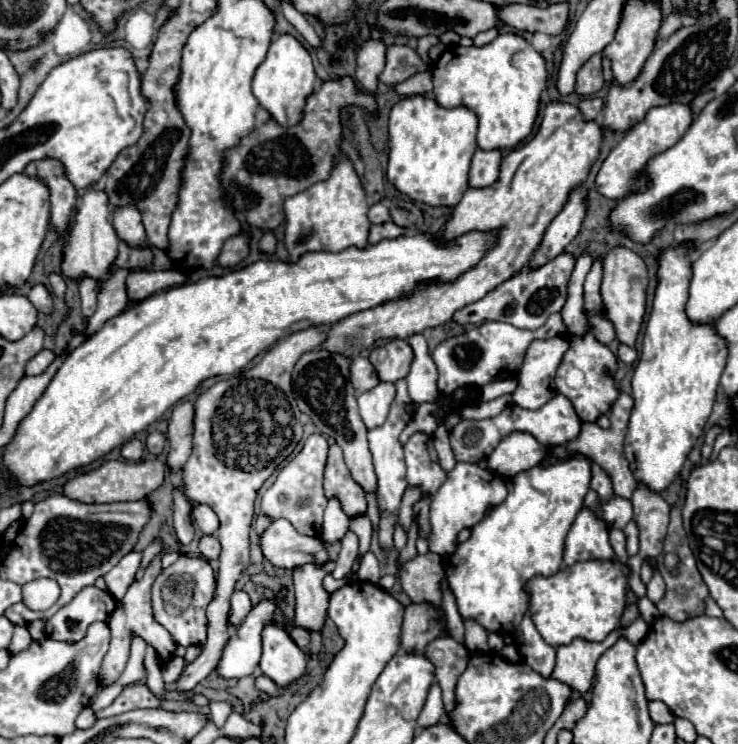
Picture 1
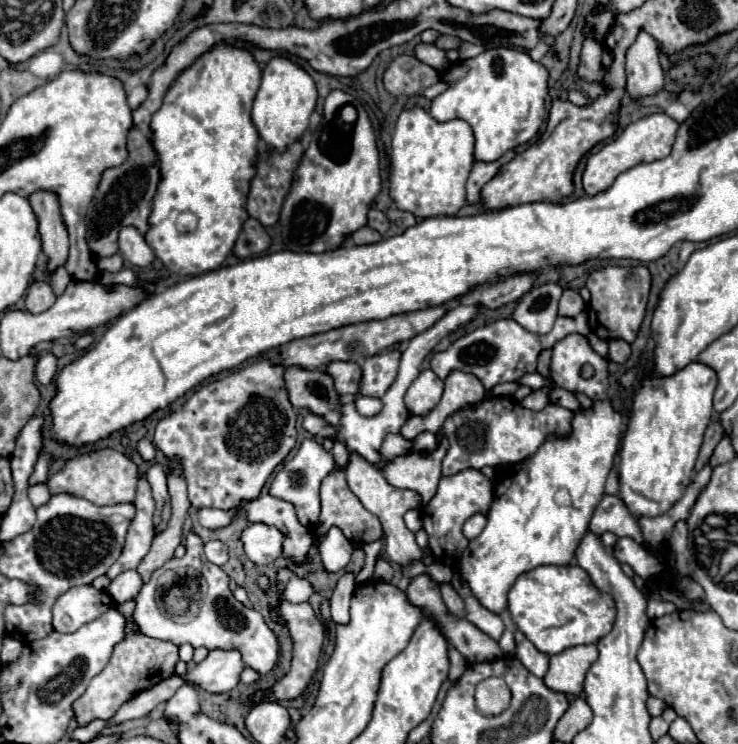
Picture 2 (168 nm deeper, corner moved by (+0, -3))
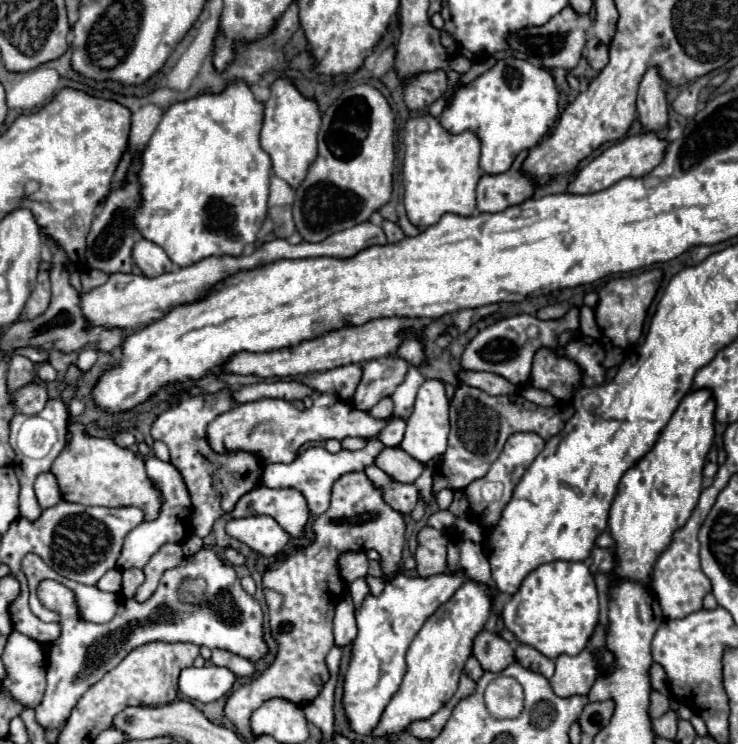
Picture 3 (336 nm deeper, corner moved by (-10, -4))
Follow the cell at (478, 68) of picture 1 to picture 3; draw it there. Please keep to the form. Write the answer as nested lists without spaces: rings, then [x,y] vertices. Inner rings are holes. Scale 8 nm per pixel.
[[[506,58],[498,60],[486,74],[462,86],[450,106],[438,118],[442,128],[450,134],[464,130],[474,132],[482,142],[480,168],[486,174],[506,172],[522,150],[534,148],[540,138],[554,126],[558,118],[558,90],[556,82],[544,68],[526,60]]]

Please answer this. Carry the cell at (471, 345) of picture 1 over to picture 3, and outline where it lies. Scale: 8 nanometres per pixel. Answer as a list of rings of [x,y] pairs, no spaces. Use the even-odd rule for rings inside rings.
[[[570,306],[570,310],[556,320],[540,320],[532,314],[518,314],[512,318],[504,318],[476,334],[476,338],[466,346],[462,354],[462,366],[466,370],[486,370],[496,372],[510,380],[512,384],[520,386],[524,380],[530,378],[532,370],[532,356],[538,348],[558,348],[568,344],[574,338],[574,330],[580,326],[580,308]]]

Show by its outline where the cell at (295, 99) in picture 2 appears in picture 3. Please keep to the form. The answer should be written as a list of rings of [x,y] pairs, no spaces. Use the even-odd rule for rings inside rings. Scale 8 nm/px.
[[[280,78],[270,88],[270,100],[264,108],[264,124],[260,134],[260,146],[268,152],[272,160],[272,170],[278,178],[288,182],[294,190],[302,184],[308,166],[318,156],[318,130],[320,112],[314,100],[306,100],[292,82]]]

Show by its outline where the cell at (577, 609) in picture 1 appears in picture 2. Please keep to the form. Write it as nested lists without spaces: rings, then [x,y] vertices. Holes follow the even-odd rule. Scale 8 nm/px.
[[[546,565],[522,573],[508,593],[508,613],[516,627],[546,655],[568,647],[598,643],[610,633],[616,619],[614,599],[600,591],[578,565]]]

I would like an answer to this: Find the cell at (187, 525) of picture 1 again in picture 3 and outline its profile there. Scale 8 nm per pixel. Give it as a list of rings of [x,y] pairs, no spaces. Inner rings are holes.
[[[202,548],[200,552],[186,556],[176,568],[166,570],[160,578],[158,590],[144,604],[124,600],[116,616],[106,624],[82,620],[74,592],[56,580],[42,580],[38,584],[38,600],[48,610],[58,610],[62,628],[62,634],[48,652],[48,686],[44,700],[36,708],[36,722],[42,728],[60,728],[60,722],[64,724],[64,720],[68,720],[76,702],[92,684],[96,684],[108,670],[118,666],[134,648],[154,640],[192,642],[196,646],[204,644],[208,648],[222,648],[240,654],[248,660],[258,660],[266,654],[260,604],[242,590],[234,566],[222,560],[210,548]],[[190,578],[206,580],[206,600],[200,604],[188,604],[180,598],[180,584]]]

